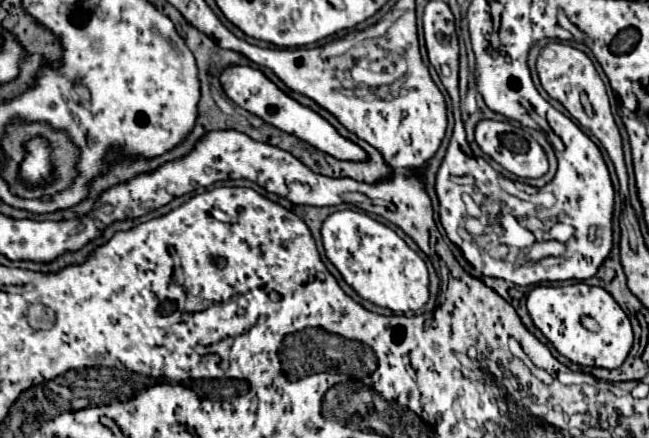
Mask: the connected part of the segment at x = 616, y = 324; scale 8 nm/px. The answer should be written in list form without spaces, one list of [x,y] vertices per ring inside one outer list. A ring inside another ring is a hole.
[[[573,283],[573,285],[563,285],[563,287],[541,285],[529,293],[527,311],[535,327],[555,345],[555,349],[559,349],[563,357],[571,359],[577,365],[617,369],[631,351],[631,345],[633,345],[631,323],[625,311],[601,287],[591,287],[587,283]],[[581,315],[591,315],[599,323],[601,333],[587,331],[579,323]]]

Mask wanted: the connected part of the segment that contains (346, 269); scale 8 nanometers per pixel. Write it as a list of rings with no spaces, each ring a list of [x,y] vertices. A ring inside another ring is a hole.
[[[335,211],[331,217],[321,227],[323,235],[323,247],[327,259],[341,271],[343,279],[367,301],[379,305],[379,307],[389,307],[395,313],[407,313],[407,311],[417,311],[429,301],[429,273],[425,261],[387,225],[371,219],[365,213],[359,211]]]

